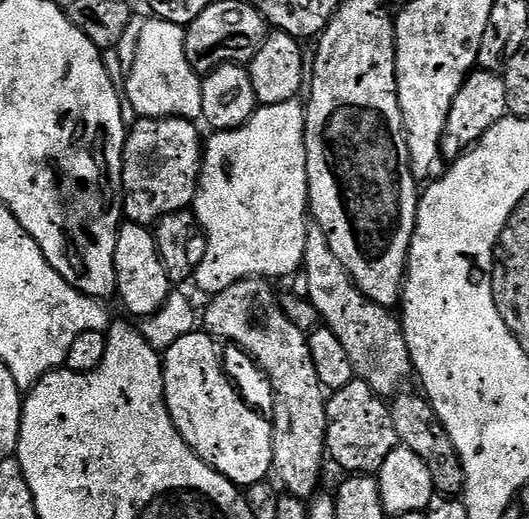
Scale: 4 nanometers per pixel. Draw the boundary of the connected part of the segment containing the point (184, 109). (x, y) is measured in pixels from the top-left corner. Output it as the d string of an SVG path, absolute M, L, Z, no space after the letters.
M153 16L146 20L135 62L125 77L124 98L131 102L137 117L181 116L193 122L202 118L203 81L186 58L185 34L183 25Z

